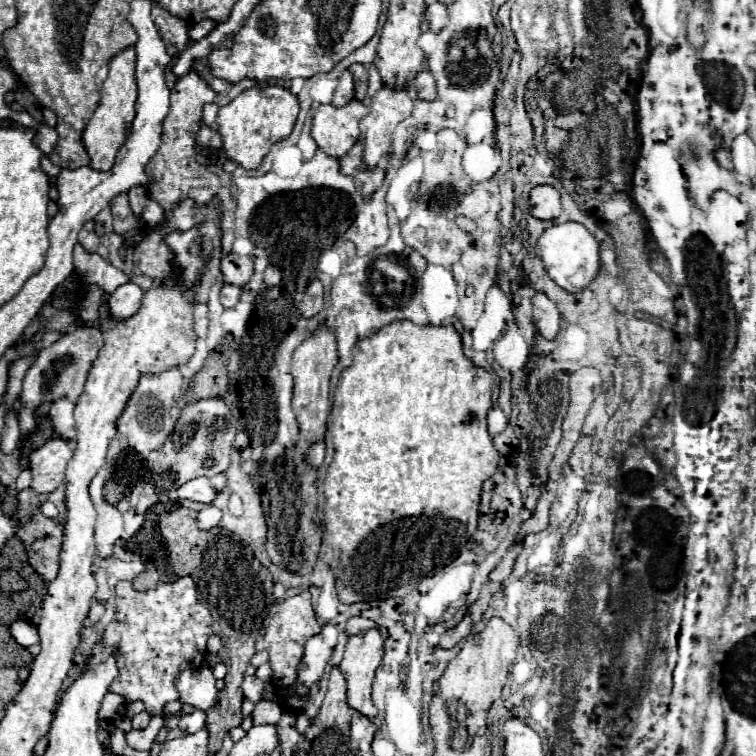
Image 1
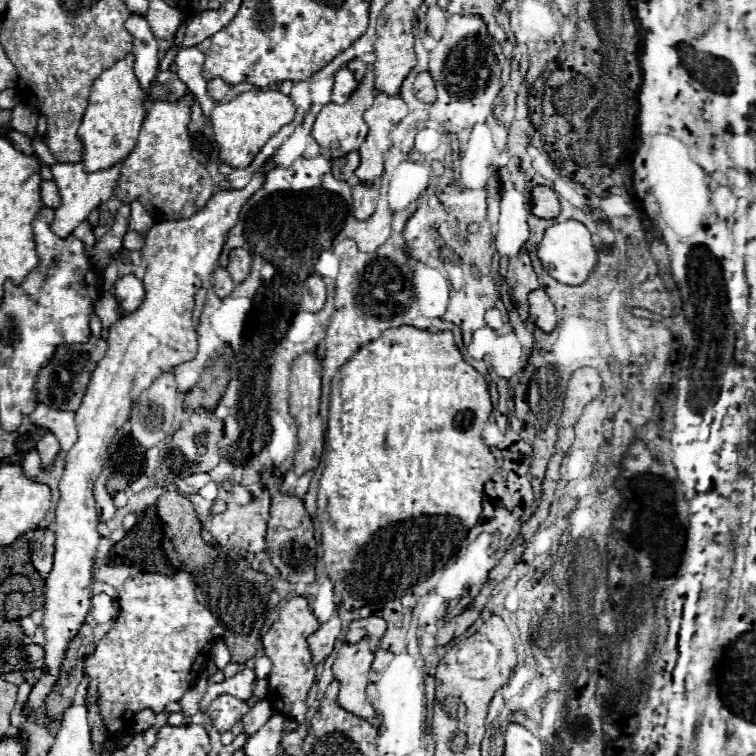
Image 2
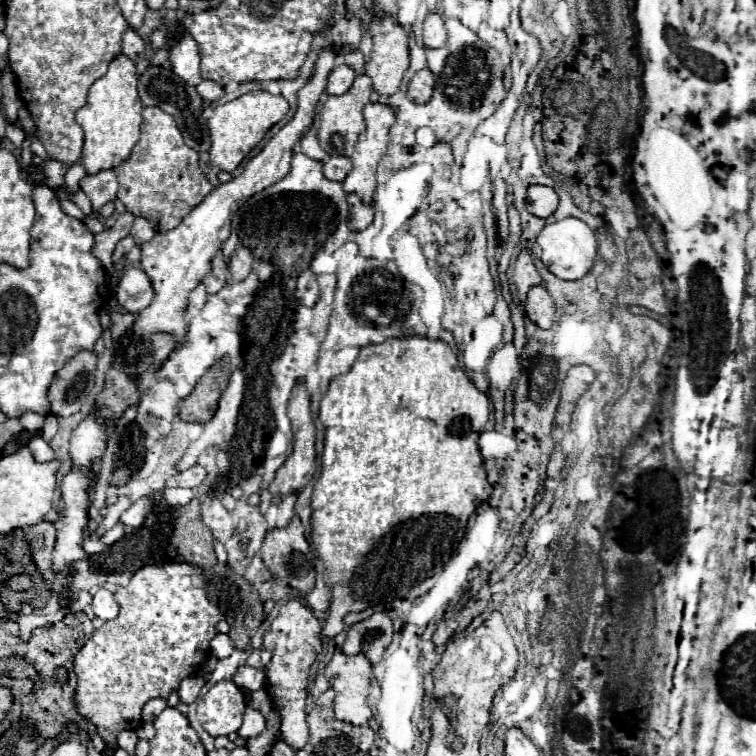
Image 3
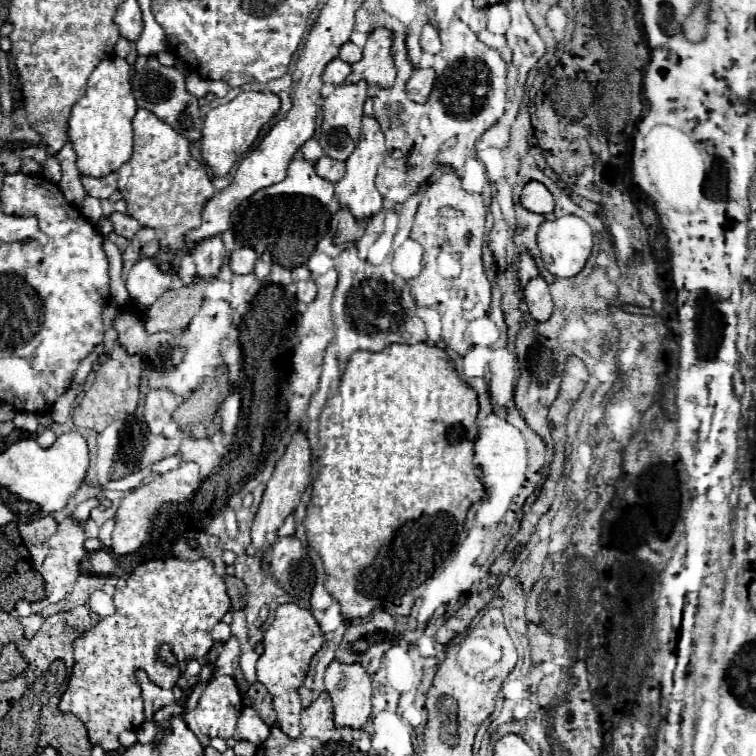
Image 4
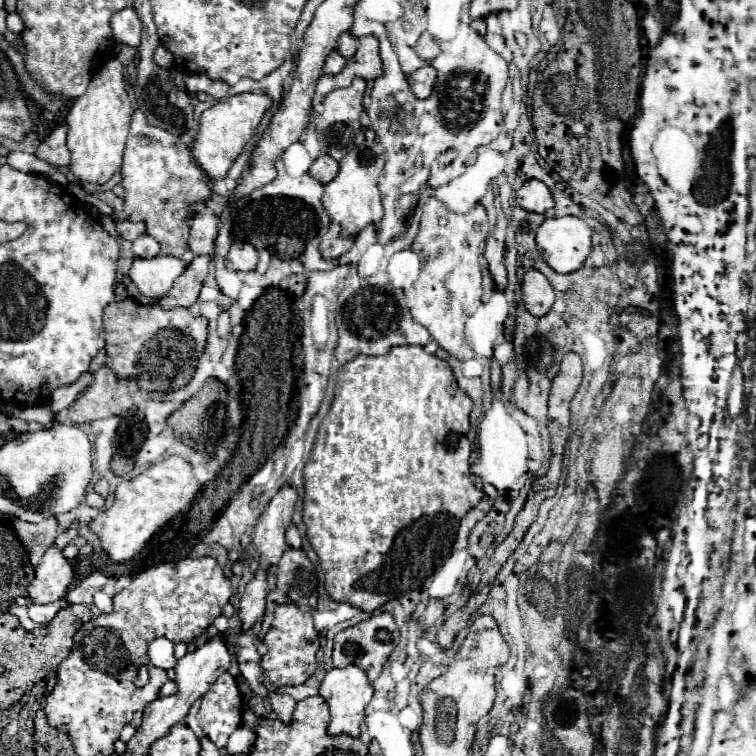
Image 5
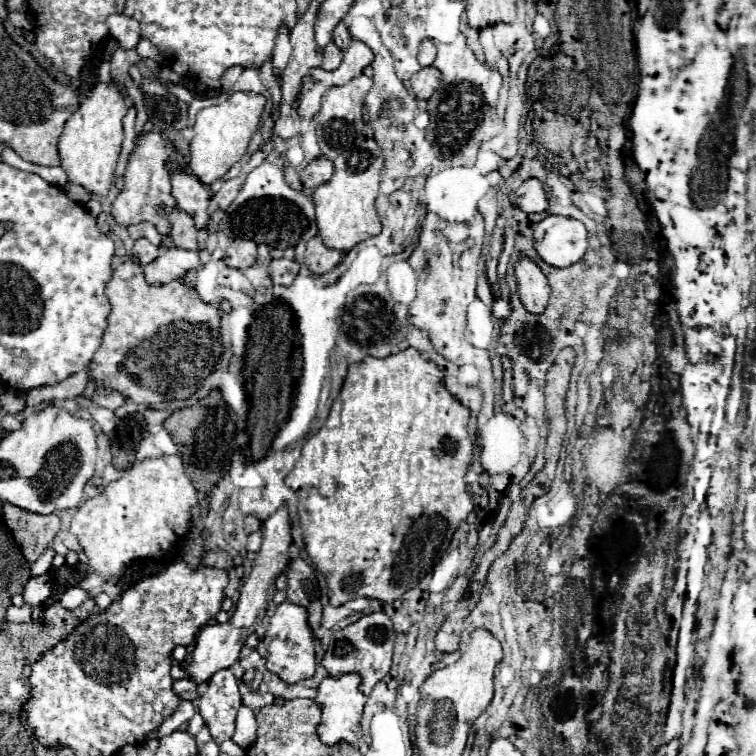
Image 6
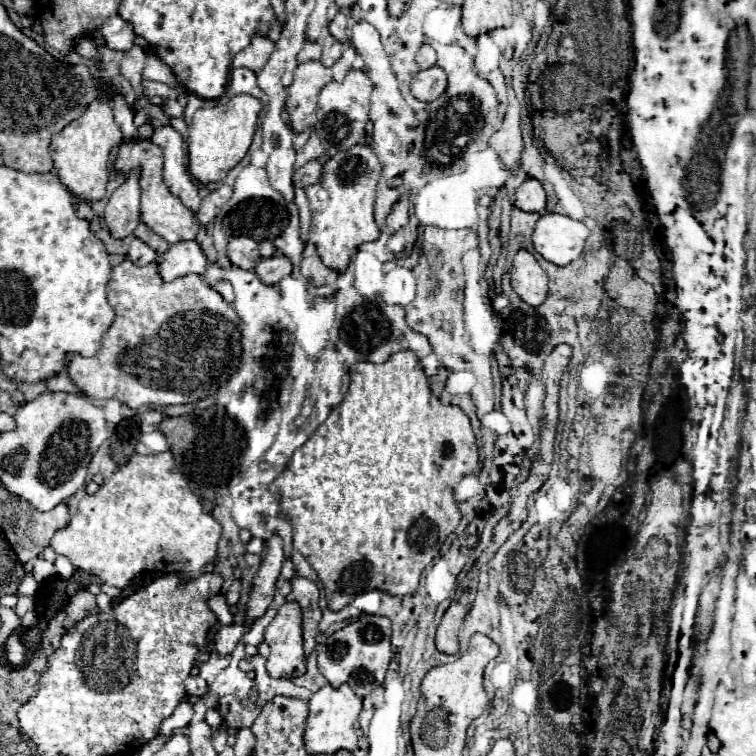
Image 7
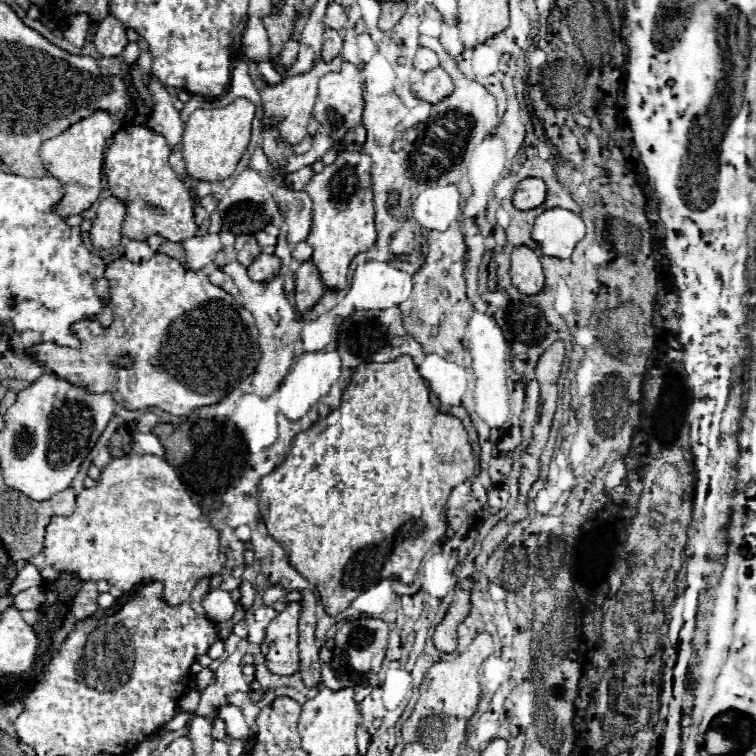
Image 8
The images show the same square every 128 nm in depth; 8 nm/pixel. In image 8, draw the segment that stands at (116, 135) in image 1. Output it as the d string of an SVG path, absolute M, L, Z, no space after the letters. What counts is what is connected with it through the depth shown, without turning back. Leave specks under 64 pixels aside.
M98 110L92 116L72 124L68 130L58 134L56 138L50 138L40 148L40 158L44 162L44 168L48 174L58 178L64 186L64 198L54 206L54 212L62 218L82 214L86 208L90 208L102 190L102 164L104 164L104 148L108 140L120 130L120 124L114 122L114 118Z

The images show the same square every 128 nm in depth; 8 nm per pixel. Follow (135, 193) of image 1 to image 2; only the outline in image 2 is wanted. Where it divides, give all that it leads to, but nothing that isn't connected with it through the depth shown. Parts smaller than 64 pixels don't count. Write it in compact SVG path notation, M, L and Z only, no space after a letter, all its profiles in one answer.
M264 172L254 174L244 188L218 190L202 210L198 210L194 216L186 220L176 222L154 224L154 218L138 200L130 204L130 230L142 236L148 234L146 244L142 248L142 258L146 262L146 298L138 310L122 316L108 330L108 350L104 358L98 362L86 396L80 408L76 410L78 440L66 452L66 468L60 480L60 502L56 506L56 520L52 528L56 534L56 554L54 566L46 578L46 604L42 622L46 636L46 672L28 696L26 714L34 712L38 706L44 704L48 690L52 690L58 678L58 668L64 660L68 642L78 634L90 610L92 564L100 540L100 534L96 530L98 514L94 508L92 486L106 464L108 446L118 428L126 422L136 398L160 374L170 372L178 364L188 362L196 356L198 340L196 326L192 322L194 294L198 288L210 284L212 272L218 266L222 246L226 242L230 228L238 220L240 208L264 184L264 178Z

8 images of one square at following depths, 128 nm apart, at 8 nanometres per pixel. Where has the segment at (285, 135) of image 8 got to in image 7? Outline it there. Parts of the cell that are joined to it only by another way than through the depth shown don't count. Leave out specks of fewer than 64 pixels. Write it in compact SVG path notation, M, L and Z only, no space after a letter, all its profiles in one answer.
M346 48L342 58L326 68L320 62L302 62L294 70L294 82L286 88L286 106L284 110L290 114L290 128L294 132L304 132L308 126L308 118L304 114L314 114L318 104L318 92L330 80L344 78L344 74L352 68L352 62L358 58L354 48Z

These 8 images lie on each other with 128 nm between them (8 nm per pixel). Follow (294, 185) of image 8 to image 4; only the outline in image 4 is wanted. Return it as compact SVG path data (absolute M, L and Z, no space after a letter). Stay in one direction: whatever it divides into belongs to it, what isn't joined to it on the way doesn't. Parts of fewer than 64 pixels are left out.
M322 156L316 162L316 174L328 182L338 182L344 176L344 168L346 168L344 162L328 158L328 156Z

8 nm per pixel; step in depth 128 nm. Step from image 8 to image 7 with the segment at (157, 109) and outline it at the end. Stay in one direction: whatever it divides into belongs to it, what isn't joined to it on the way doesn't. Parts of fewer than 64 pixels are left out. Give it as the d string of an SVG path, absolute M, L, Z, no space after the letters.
M162 126L162 128L154 130L150 140L156 142L164 150L164 180L166 180L168 188L176 196L180 196L180 200L190 210L198 212L202 198L198 194L198 186L192 182L192 178L184 166L186 146L184 146L182 134L178 130L174 130L172 126Z

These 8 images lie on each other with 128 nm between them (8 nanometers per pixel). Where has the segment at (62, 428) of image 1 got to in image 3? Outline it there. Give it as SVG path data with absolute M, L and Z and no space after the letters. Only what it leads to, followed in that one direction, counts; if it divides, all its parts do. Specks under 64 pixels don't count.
M28 412L28 414L22 414L18 418L18 422L28 430L28 432L36 432L42 428L44 424L44 416L42 414L34 414L34 412Z

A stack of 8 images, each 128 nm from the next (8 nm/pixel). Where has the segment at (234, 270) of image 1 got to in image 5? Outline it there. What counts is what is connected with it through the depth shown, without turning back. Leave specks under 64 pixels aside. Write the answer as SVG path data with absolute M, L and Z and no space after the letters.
M244 242L244 244L232 244L228 256L226 256L226 268L230 270L254 270L258 262L258 252L252 244Z

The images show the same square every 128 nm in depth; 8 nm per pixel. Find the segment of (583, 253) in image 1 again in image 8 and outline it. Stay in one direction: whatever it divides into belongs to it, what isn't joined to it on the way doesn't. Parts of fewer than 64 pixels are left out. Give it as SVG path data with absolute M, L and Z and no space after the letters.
M564 208L544 210L532 228L532 238L540 252L554 258L568 258L584 238L584 222L576 212Z

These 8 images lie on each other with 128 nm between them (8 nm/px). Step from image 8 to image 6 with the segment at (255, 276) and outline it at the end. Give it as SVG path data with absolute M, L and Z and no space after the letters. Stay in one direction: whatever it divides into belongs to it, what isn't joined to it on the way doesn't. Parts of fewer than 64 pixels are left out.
M278 258L278 260L272 260L270 266L268 266L268 272L270 272L270 278L274 284L282 284L282 286L290 286L298 274L300 266L296 260L288 260L288 258Z

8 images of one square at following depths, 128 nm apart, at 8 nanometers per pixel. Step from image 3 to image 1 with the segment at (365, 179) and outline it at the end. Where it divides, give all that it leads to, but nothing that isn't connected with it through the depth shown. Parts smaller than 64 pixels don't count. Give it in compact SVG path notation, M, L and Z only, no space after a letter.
M380 88L374 98L366 98L372 106L370 114L360 120L362 146L364 146L364 164L366 168L376 168L380 158L390 150L390 136L398 122L412 114L414 102L406 90Z

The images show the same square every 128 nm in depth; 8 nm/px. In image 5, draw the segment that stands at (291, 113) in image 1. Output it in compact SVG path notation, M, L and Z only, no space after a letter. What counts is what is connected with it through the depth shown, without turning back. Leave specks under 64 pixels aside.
M246 92L246 94L236 94L230 98L220 100L212 108L204 110L200 116L200 128L194 140L192 156L196 164L208 174L210 180L222 180L228 170L232 168L234 160L242 154L242 148L250 142L254 136L264 112L272 106L272 98L266 96L264 92Z

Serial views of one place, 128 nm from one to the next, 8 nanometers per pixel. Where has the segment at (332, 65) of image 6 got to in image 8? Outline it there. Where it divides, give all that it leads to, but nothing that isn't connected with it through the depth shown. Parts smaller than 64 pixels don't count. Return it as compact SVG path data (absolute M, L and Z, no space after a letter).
M328 28L324 32L324 44L322 44L322 60L330 62L332 58L336 58L342 50L342 36L338 30Z

